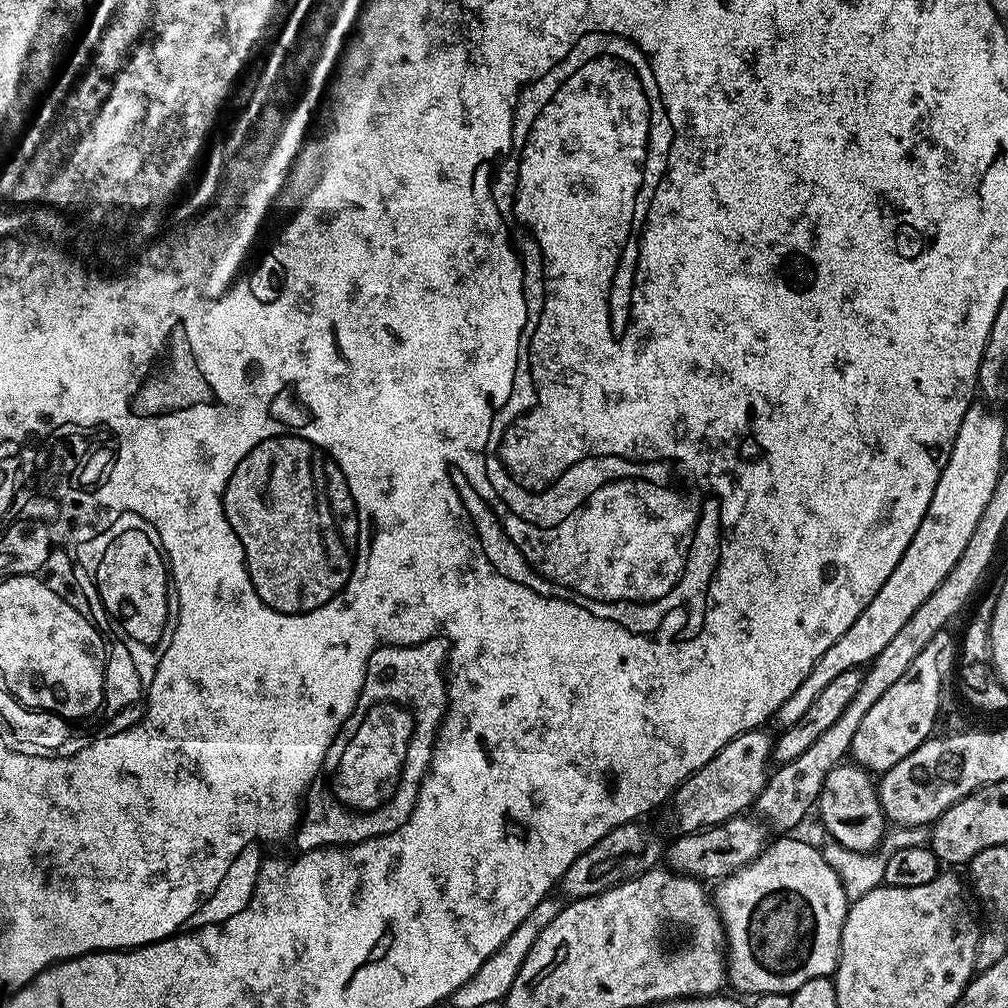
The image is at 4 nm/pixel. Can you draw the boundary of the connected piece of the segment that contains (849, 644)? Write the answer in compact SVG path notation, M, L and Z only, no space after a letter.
M973 406L966 410L966 418L962 418L962 426L958 426L958 434L954 438L950 458L942 470L942 478L938 478L938 486L934 486L934 498L930 498L930 506L926 510L917 532L914 533L914 538L910 538L910 546L906 546L906 554L902 554L902 558L898 558L898 566L894 566L890 578L886 578L886 582L882 582L882 590L878 590L878 594L874 594L870 606L866 606L866 610L862 610L862 614L858 614L854 618L854 626L850 626L850 630L846 630L830 646L830 650L826 650L826 654L822 654L822 658L818 658L814 670L810 670L810 674L806 674L806 682L802 682L802 686L798 686L798 690L794 690L794 694L790 694L790 698L786 698L786 702L782 702L782 706L774 717L775 723L780 723L781 729L794 726L794 722L798 722L798 718L802 718L802 714L806 714L806 710L810 710L814 698L818 698L818 694L822 694L822 690L826 690L826 685L833 678L838 678L838 674L846 674L846 670L851 668L863 669L871 664L874 658L878 658L878 654L882 654L884 647L894 639L894 634L898 634L898 630L902 630L902 626L906 626L906 622L910 622L910 614L914 614L914 610L918 610L918 606L922 606L922 602L926 602L926 598L930 598L930 594L934 594L934 590L950 574L954 562L958 562L958 558L962 558L962 550L966 550L966 542L970 542L970 534L974 534L974 526L978 526L978 518L982 518L982 510L986 510L986 502L990 502L990 494L994 494L994 486L1000 477L1000 470L1006 464L1006 460L1004 460L1004 420L996 413L999 411L988 406L983 407Z

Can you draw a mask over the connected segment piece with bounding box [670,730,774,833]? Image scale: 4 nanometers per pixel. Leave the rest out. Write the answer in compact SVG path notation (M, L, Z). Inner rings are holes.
M764 730L738 734L738 738L734 738L726 746L722 746L722 750L718 750L718 754L714 754L714 758L710 758L710 762L706 762L706 766L702 766L689 780L685 780L673 792L670 801L672 816L676 819L677 826L680 827L679 831L681 833L698 832L702 828L712 828L715 824L726 822L732 816L747 813L755 805L756 799L760 797L768 781L770 775L768 764L770 765L772 760L773 743L773 737L768 737Z

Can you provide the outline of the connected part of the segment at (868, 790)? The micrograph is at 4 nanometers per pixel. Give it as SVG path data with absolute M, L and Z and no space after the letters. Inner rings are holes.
M855 762L840 764L830 770L830 774L826 774L826 782L818 801L819 812L825 830L832 835L829 837L848 850L874 852L884 843L886 817L880 805L877 781L873 773Z

